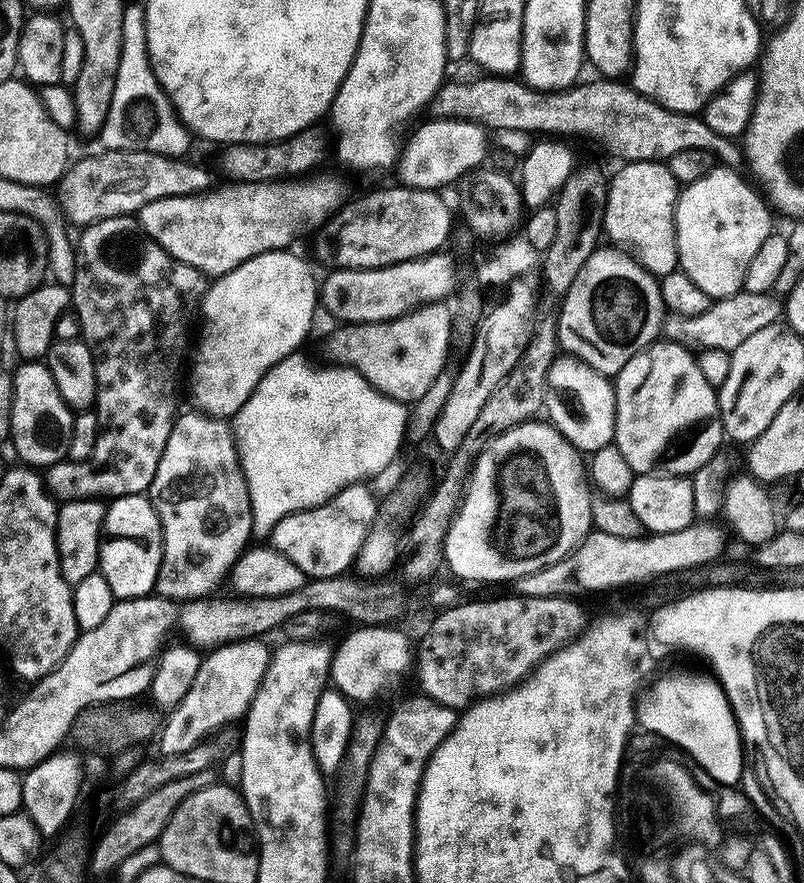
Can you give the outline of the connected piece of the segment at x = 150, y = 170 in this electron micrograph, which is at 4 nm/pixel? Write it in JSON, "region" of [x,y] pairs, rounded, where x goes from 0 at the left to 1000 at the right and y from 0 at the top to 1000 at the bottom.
{"region":[[[129,170],[126,173],[126,177],[106,176],[104,180],[91,185],[73,205],[72,214],[75,213],[75,219],[72,219],[72,225],[86,255],[108,256],[121,254],[123,249],[131,249],[132,247],[164,245],[173,241],[177,233],[182,233],[187,229],[197,229],[197,224],[243,222],[254,220],[265,212],[262,197],[256,191],[238,186],[238,180],[234,179],[203,177],[201,174],[187,174],[185,172]]]}

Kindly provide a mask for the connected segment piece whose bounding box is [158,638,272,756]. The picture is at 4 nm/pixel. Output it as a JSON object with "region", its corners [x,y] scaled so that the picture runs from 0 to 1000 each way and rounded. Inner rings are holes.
{"region":[[[315,723],[274,730],[250,749],[239,777],[200,823],[197,839],[199,838],[200,847],[198,851],[203,855],[229,855],[252,841],[260,826],[300,817],[307,810],[333,758],[337,757],[338,736],[328,728],[327,724]]]}

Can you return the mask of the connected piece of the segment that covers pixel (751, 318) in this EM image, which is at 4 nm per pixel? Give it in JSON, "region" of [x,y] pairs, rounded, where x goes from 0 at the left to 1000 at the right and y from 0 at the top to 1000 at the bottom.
{"region":[[[922,328],[897,340],[886,340],[881,349],[873,351],[873,356],[827,357],[825,375],[832,375],[836,382],[841,381],[841,388],[851,385],[847,392],[857,396],[877,394],[878,396],[903,396],[909,400],[918,392],[923,392],[923,387],[928,387],[928,383],[933,383],[933,378],[943,378],[943,374],[959,371],[971,361],[971,341],[955,339],[960,337],[954,331],[938,333]]]}

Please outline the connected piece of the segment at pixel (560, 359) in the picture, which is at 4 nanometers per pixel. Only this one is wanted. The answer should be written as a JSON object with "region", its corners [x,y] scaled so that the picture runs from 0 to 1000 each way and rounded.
{"region":[[[694,403],[683,417],[680,430],[683,441],[711,446],[718,455],[716,469],[701,458],[684,458],[679,464],[685,473],[683,477],[713,507],[735,514],[762,502],[766,493],[766,444],[765,436],[755,427],[715,404]]]}

